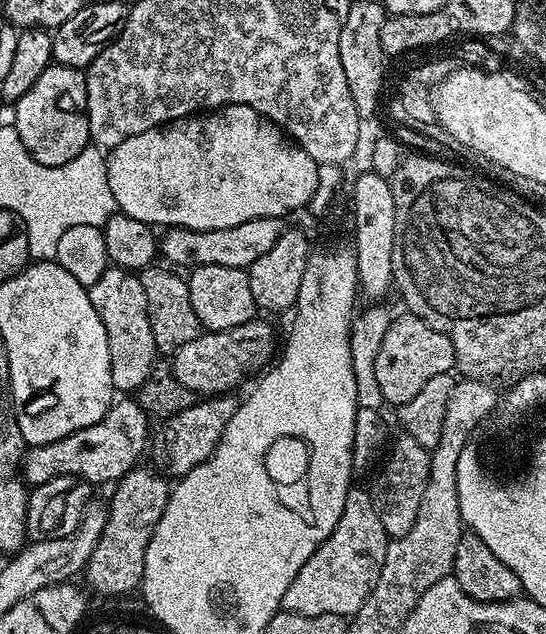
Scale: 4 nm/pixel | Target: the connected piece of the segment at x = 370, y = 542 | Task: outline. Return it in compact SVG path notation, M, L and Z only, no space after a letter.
M365 487L349 489L344 498L344 510L328 538L318 547L316 554L300 566L300 574L292 578L292 586L284 590L281 611L300 614L301 616L315 616L316 614L336 614L347 618L354 615L364 606L368 594L376 586L380 578L380 570L384 566L384 554L388 537L380 517L376 514L376 506L372 506L372 498Z

